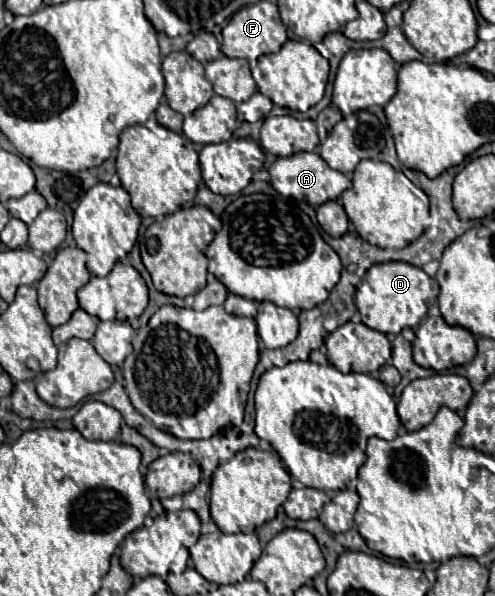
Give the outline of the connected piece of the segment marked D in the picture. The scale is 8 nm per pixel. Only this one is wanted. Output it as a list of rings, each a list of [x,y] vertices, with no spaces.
[[[383,262],[373,264],[357,288],[355,304],[363,318],[363,324],[377,332],[393,332],[399,334],[403,328],[415,328],[429,310],[429,304],[437,300],[439,286],[433,278],[429,278],[421,268],[409,262]]]

